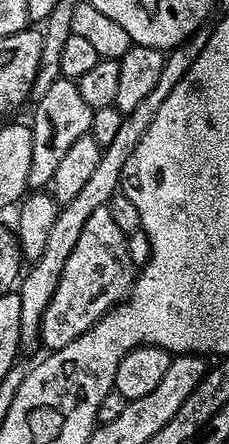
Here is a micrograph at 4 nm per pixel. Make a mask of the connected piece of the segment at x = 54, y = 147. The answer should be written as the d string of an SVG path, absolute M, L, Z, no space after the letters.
M61 77L50 85L50 90L40 99L35 100L36 108L32 111L30 126L32 140L30 141L30 175L28 177L29 188L44 189L49 186L58 170L58 164L62 162L62 156L78 141L78 137L89 134L92 129L92 112L90 105L86 105L81 94L78 93L75 82Z

